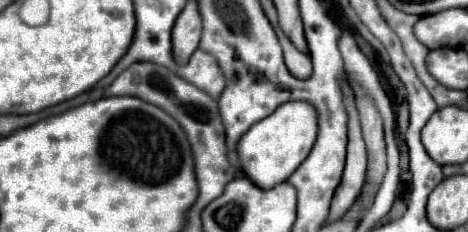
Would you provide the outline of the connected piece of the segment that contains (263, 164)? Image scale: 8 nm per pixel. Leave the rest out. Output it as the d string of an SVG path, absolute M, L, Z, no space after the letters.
M289 101L283 103L265 117L263 121L255 123L239 141L237 153L241 159L241 167L249 179L261 189L271 189L289 179L289 175L303 163L309 155L315 139L317 139L317 111L307 101Z

